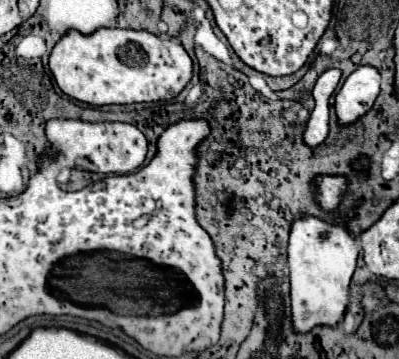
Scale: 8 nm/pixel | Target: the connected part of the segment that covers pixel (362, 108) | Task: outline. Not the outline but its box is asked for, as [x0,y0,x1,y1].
[335,66,381,124]

